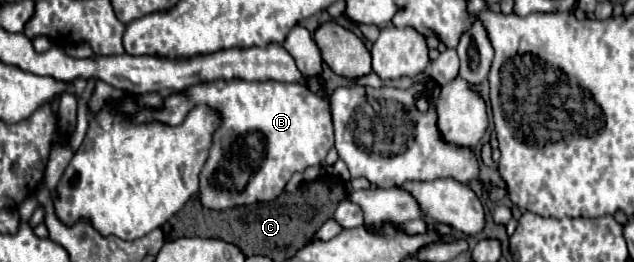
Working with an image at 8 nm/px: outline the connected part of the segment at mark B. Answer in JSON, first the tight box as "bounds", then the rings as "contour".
{"bounds":[120,79,334,209],"contour":[[[242,79],[210,81],[166,95],[162,111],[138,111],[132,99],[126,99],[120,111],[132,113],[140,123],[156,117],[166,125],[178,125],[186,113],[200,103],[222,113],[222,125],[214,133],[210,157],[200,173],[200,201],[208,209],[272,201],[284,191],[284,185],[296,171],[322,165],[328,149],[334,147],[328,99],[298,83],[250,83]]]}

